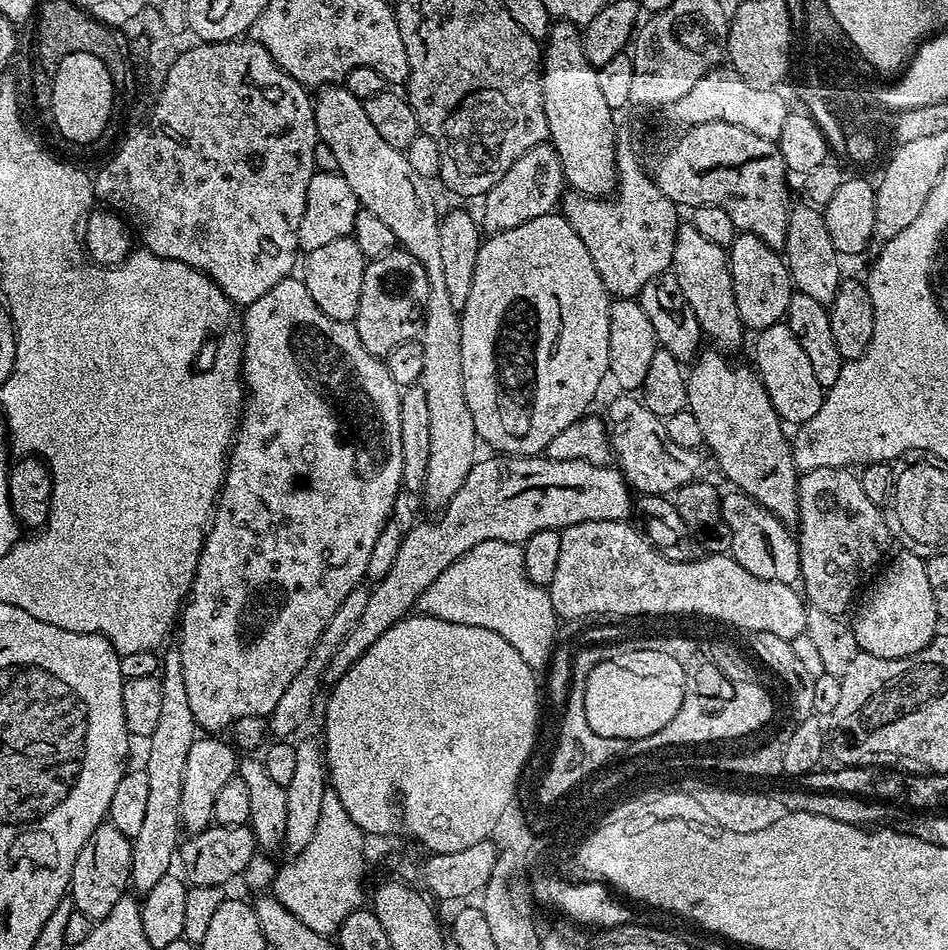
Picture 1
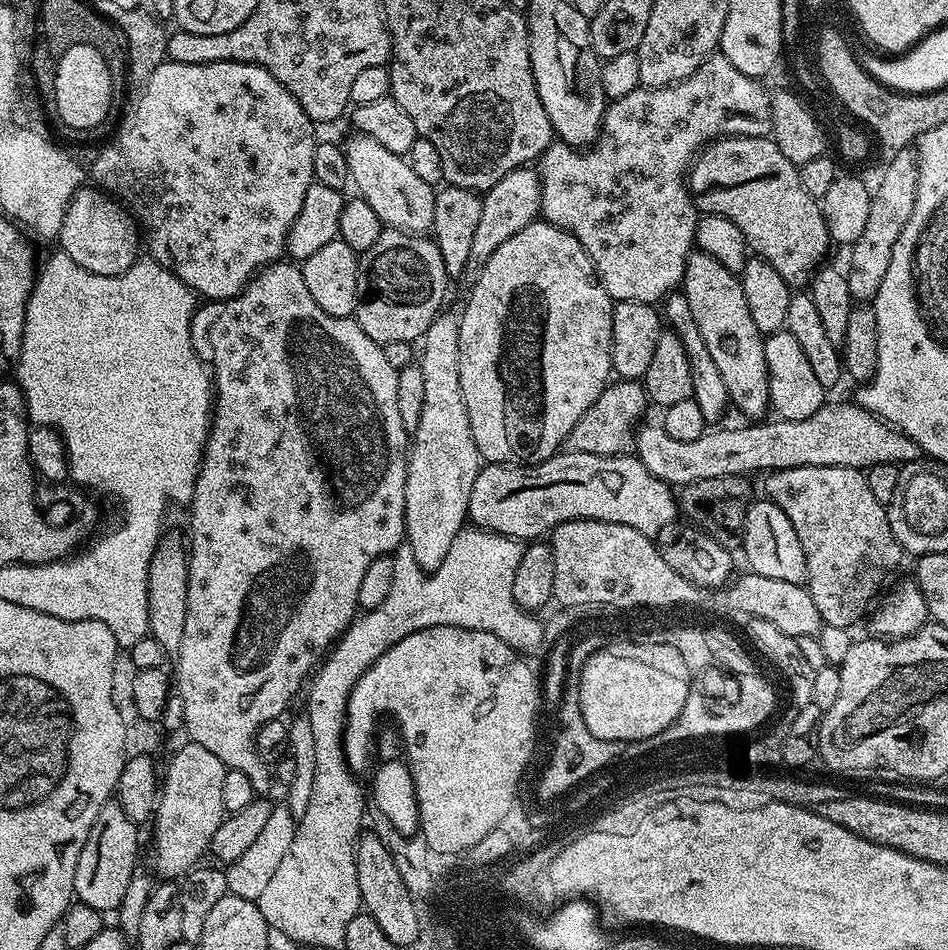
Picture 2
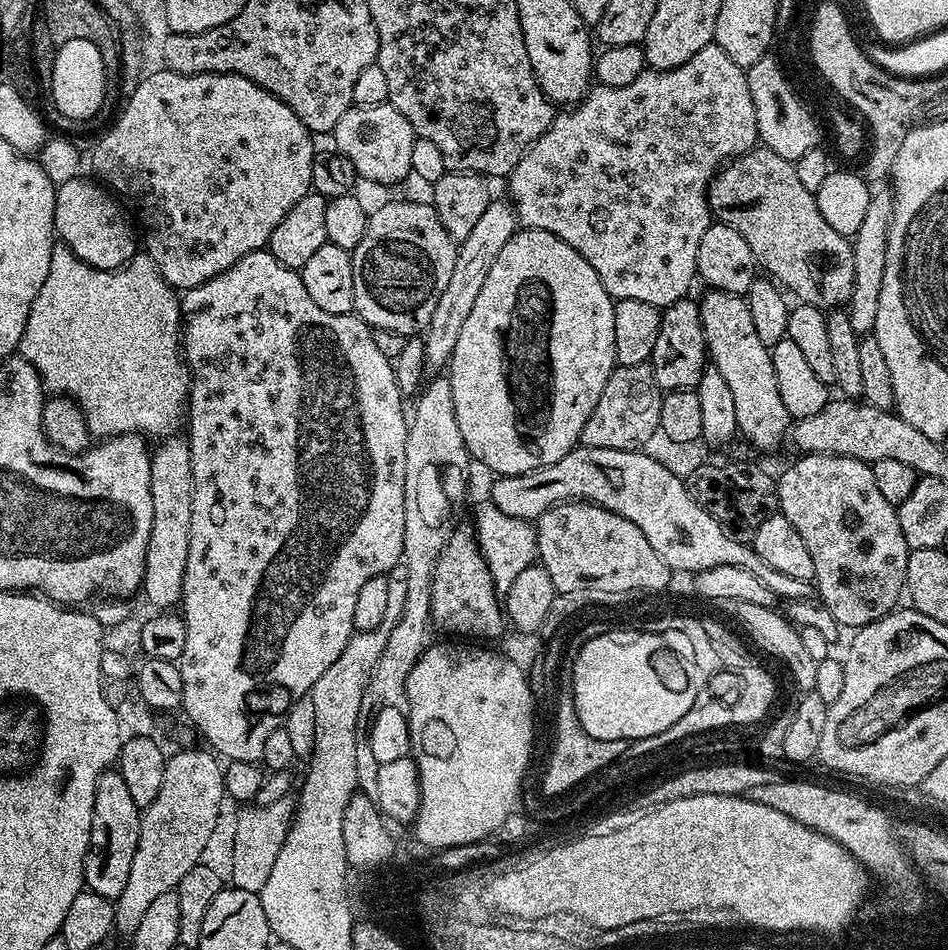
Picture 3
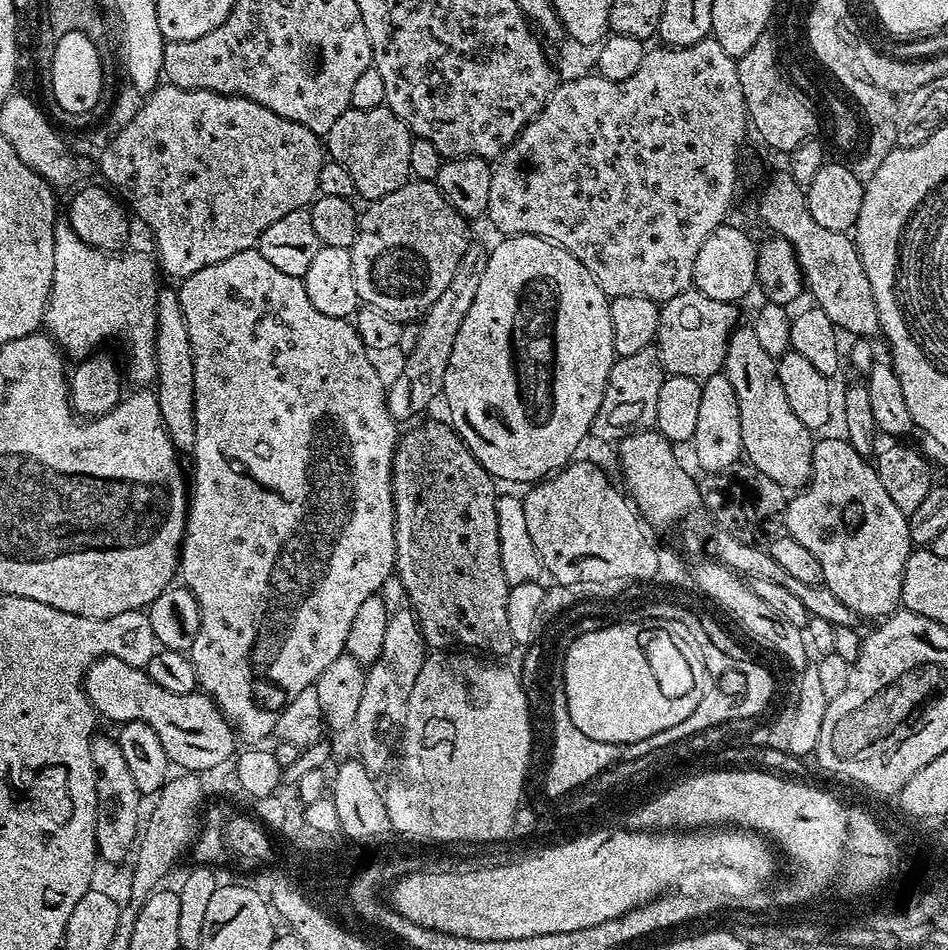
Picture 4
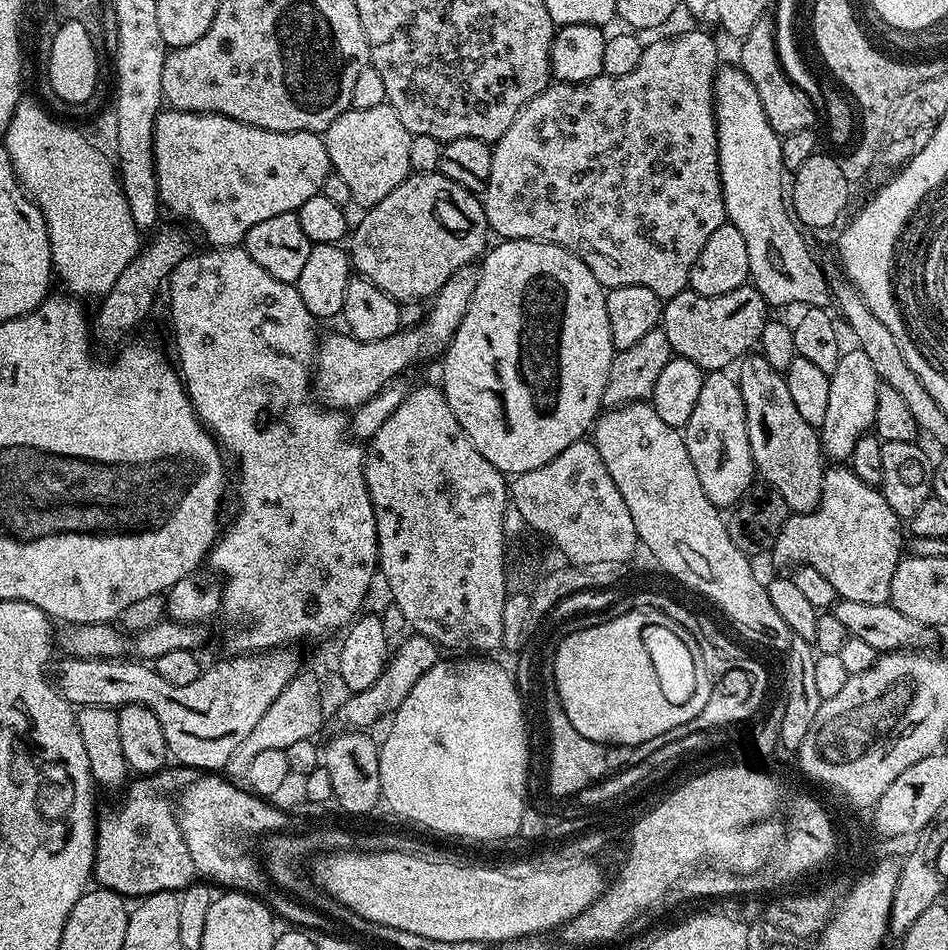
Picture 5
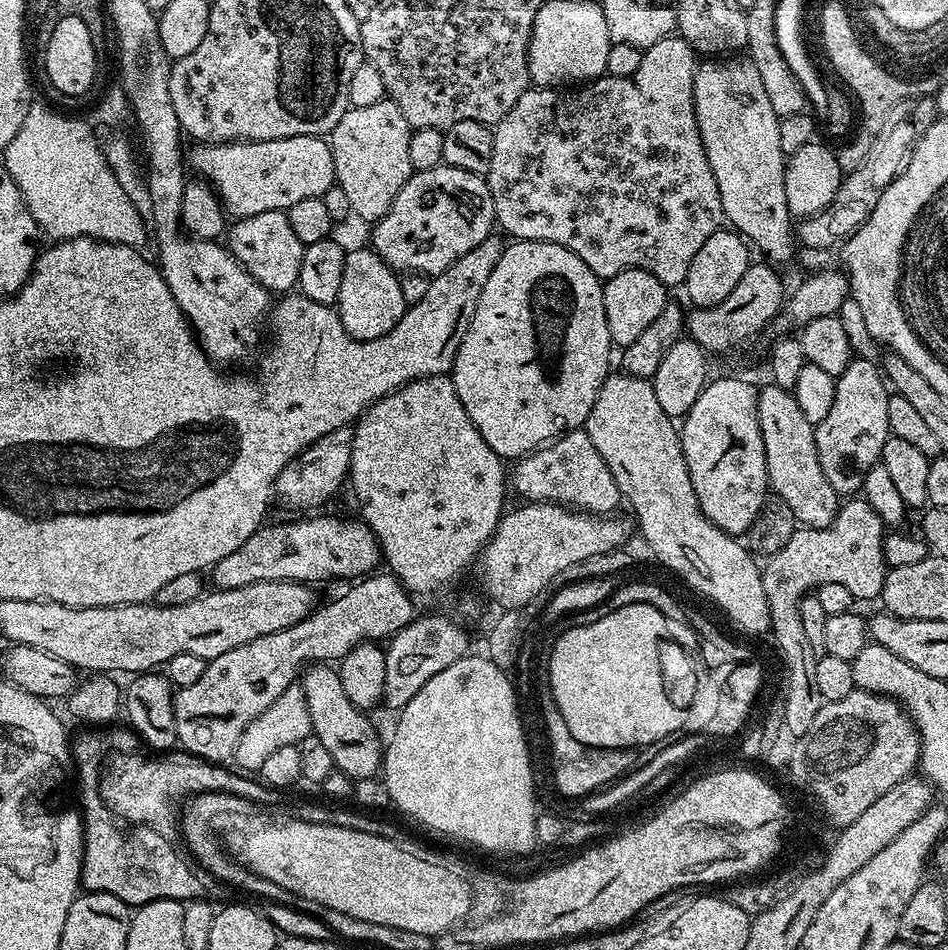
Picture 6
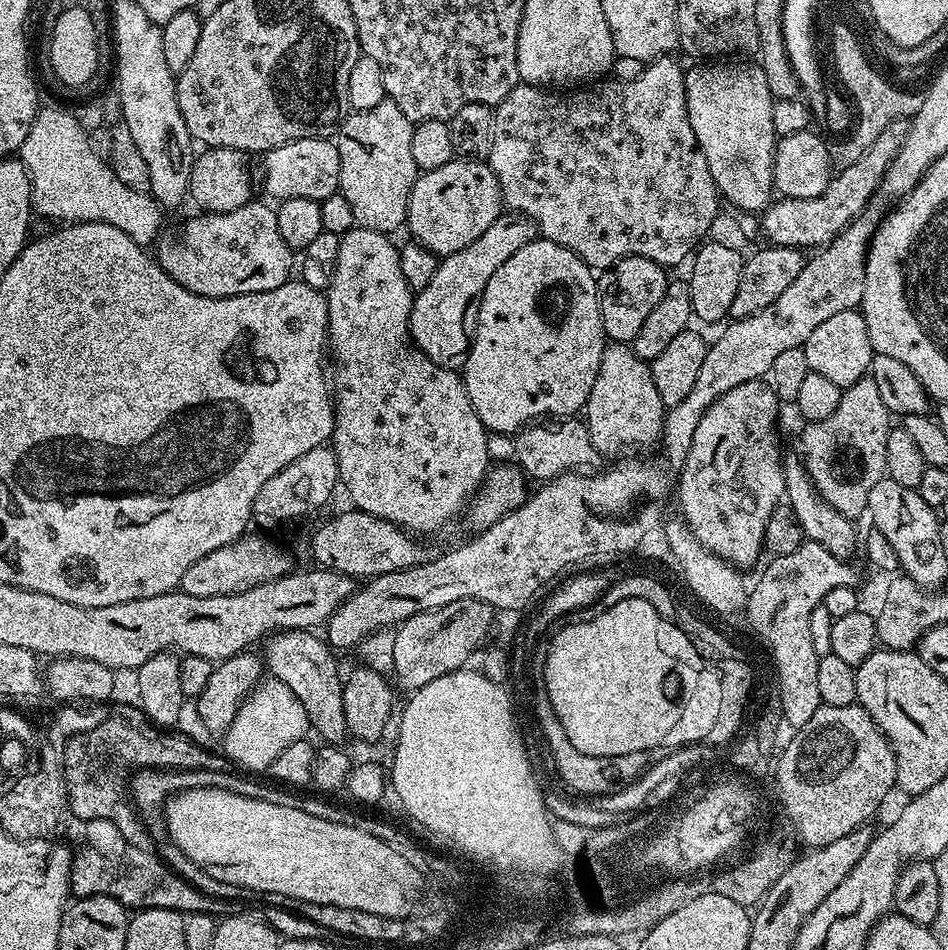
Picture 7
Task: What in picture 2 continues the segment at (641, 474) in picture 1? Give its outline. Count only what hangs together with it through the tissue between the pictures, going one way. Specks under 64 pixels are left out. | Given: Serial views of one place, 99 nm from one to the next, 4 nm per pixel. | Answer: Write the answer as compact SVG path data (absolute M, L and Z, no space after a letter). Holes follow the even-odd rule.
M826 402L817 412L810 414L810 418L772 418L769 424L764 423L752 422L747 425L749 428L720 426L706 430L702 438L694 438L694 442L678 442L678 438L670 438L662 426L656 425L655 428L645 423L635 433L634 452L654 478L670 486L683 486L702 478L747 477L748 472L767 473L798 466L846 466L867 470L879 464L911 464L922 456L919 446L904 432L867 412L856 402Z

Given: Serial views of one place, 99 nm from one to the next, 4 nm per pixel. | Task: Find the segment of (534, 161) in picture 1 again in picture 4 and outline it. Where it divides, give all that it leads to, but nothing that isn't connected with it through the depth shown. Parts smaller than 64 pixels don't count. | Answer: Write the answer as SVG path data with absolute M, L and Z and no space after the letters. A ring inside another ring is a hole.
M476 244L469 245L462 262L458 264L450 283L432 307L424 313L418 334L418 340L411 348L396 380L387 387L387 409L397 423L403 424L416 412L422 411L443 393L446 366L449 365L450 353L454 348L454 339L461 329L462 319L470 310L478 285L485 270L487 255L485 249Z

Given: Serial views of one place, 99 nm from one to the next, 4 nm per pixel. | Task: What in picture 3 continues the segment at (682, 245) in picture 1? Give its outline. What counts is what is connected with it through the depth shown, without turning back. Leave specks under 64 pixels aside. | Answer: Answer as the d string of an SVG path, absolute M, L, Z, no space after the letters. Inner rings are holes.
M715 290L705 291L704 297L699 297L698 303L700 305L700 321L704 330L704 341L708 347L708 354L710 357L711 367L718 370L718 374L722 374L722 378L726 378L726 382L730 382L730 390L734 393L734 407L736 416L738 418L738 432L741 437L745 436L750 443L756 448L776 448L780 443L785 443L786 437L790 432L790 417L786 410L786 405L782 403L782 394L778 394L778 377L774 375L774 362L772 361L772 353L769 345L762 342L762 338L758 338L758 334L754 330L754 322L750 318L750 306L744 296L735 296L729 292L718 292Z

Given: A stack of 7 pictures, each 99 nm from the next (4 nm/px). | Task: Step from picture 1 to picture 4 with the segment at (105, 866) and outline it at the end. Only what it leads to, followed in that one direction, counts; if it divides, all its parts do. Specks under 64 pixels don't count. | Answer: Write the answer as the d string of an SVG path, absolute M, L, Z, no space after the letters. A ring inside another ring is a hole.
M111 735L92 737L90 762L96 771L96 851L103 863L120 864L127 856L129 859L142 832L142 793L134 786L126 758Z

